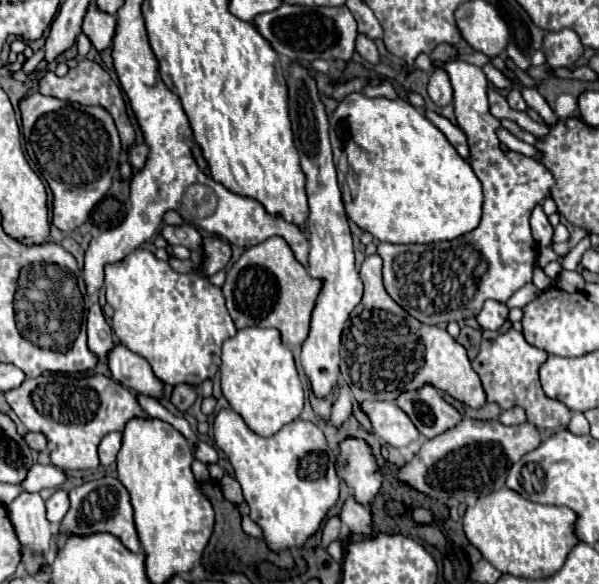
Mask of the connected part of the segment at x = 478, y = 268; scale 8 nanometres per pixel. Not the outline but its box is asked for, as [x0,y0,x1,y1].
[377,61,555,325]

